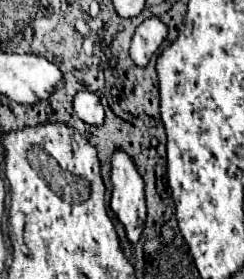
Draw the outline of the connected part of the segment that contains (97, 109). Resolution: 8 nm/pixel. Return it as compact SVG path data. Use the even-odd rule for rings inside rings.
M81 89L77 91L75 99L73 99L73 107L75 107L75 113L79 115L79 119L83 119L85 123L91 123L91 125L101 125L103 123L103 105L99 101L99 97L87 89Z

